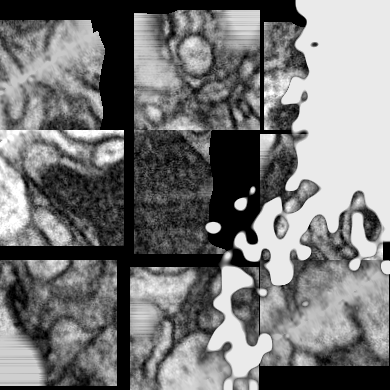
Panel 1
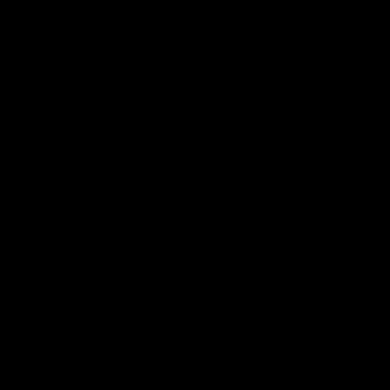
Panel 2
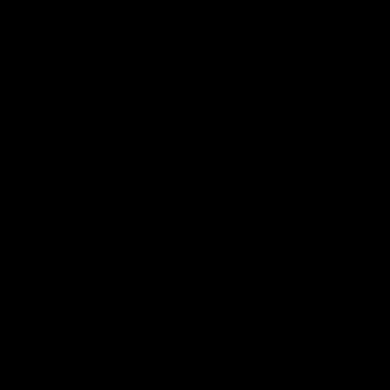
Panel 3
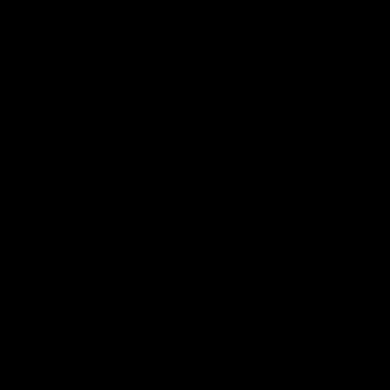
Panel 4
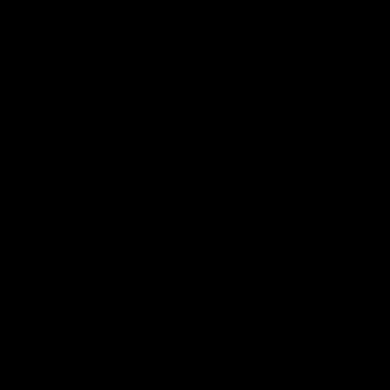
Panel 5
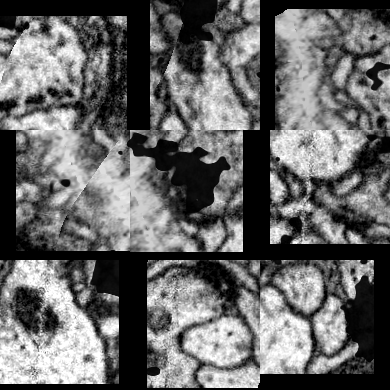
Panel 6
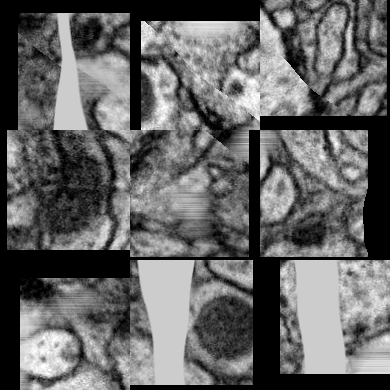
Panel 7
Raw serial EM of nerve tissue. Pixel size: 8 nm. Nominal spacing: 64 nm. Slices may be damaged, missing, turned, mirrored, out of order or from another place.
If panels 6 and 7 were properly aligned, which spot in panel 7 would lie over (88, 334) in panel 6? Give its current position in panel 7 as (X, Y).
(266, 28)

